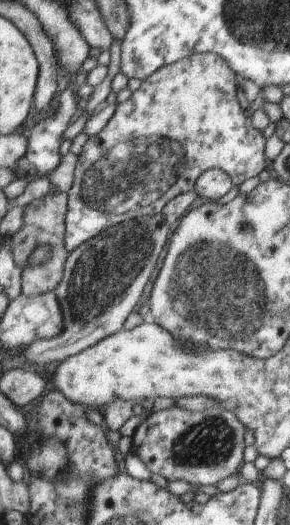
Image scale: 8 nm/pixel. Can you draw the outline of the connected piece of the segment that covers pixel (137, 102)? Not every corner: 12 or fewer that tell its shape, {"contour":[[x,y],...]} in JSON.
{"contour":[[186,55],[77,155],[66,250],[161,212],[205,170],[234,185],[264,137],[233,69]]}

